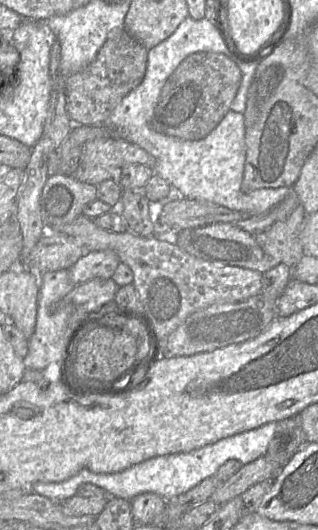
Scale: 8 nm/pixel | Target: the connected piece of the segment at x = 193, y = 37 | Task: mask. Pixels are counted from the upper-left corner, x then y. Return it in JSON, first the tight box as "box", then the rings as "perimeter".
{"box":[103,17,292,216],"perimeter":[[[186,17],[167,39],[148,50],[147,67],[142,82],[130,91],[113,109],[103,124],[115,137],[138,145],[155,158],[154,174],[165,179],[174,190],[174,195],[184,198],[210,202],[232,210],[247,212],[252,216],[262,215],[280,203],[291,191],[292,187],[261,188],[250,193],[243,193],[241,184],[246,160],[244,115],[233,111],[227,112],[220,123],[203,139],[186,141],[166,136],[152,128],[152,118],[159,101],[161,91],[168,78],[178,65],[189,55],[197,52],[215,52],[225,54],[229,58],[238,58],[229,51],[220,38],[215,26],[205,17],[194,20]]]}

